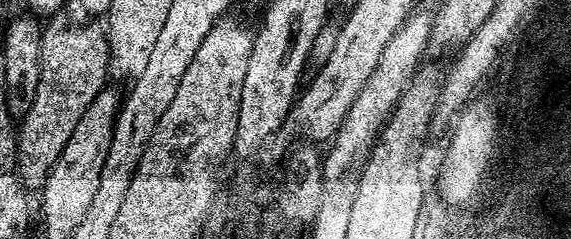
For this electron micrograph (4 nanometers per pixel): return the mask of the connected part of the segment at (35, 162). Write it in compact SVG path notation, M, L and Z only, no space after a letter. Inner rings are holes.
M55 19L55 24L47 23L42 33L42 69L40 70L40 82L38 83L38 89L36 90L36 98L32 102L32 106L28 110L26 116L21 117L20 127L17 129L17 178L21 181L27 189L34 188L34 190L41 189L42 185L46 182L46 177L49 176L50 172L54 169L54 164L57 163L60 158L62 151L64 150L66 143L72 138L72 132L76 130L76 126L80 122L80 118L84 114L90 103L96 98L98 94L107 87L106 82L106 71L112 67L112 61L110 59L110 47L107 44L107 37L104 35L103 29L98 28L86 28L90 26L79 26L77 23L69 22L65 24L64 21Z

